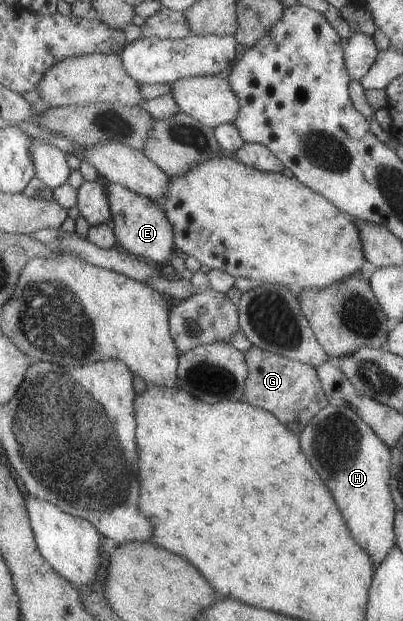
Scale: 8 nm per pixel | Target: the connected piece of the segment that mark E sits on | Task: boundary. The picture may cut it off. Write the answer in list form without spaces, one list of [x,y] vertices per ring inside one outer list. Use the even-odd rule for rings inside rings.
[[[121,183],[107,184],[107,191],[112,209],[113,229],[116,231],[118,245],[127,252],[150,263],[161,263],[172,258],[176,243],[174,229],[166,211],[151,198],[139,195]]]

